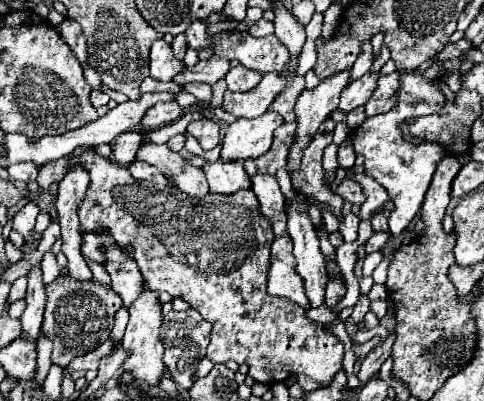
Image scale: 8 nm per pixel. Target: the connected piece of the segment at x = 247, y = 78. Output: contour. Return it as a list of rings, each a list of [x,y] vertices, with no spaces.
[[[242,66],[232,68],[232,70],[228,72],[228,76],[226,76],[228,90],[232,90],[232,92],[248,92],[248,90],[252,90],[254,86],[258,86],[260,80],[262,80],[262,74],[252,72],[252,70],[248,70],[248,68],[242,68]]]

